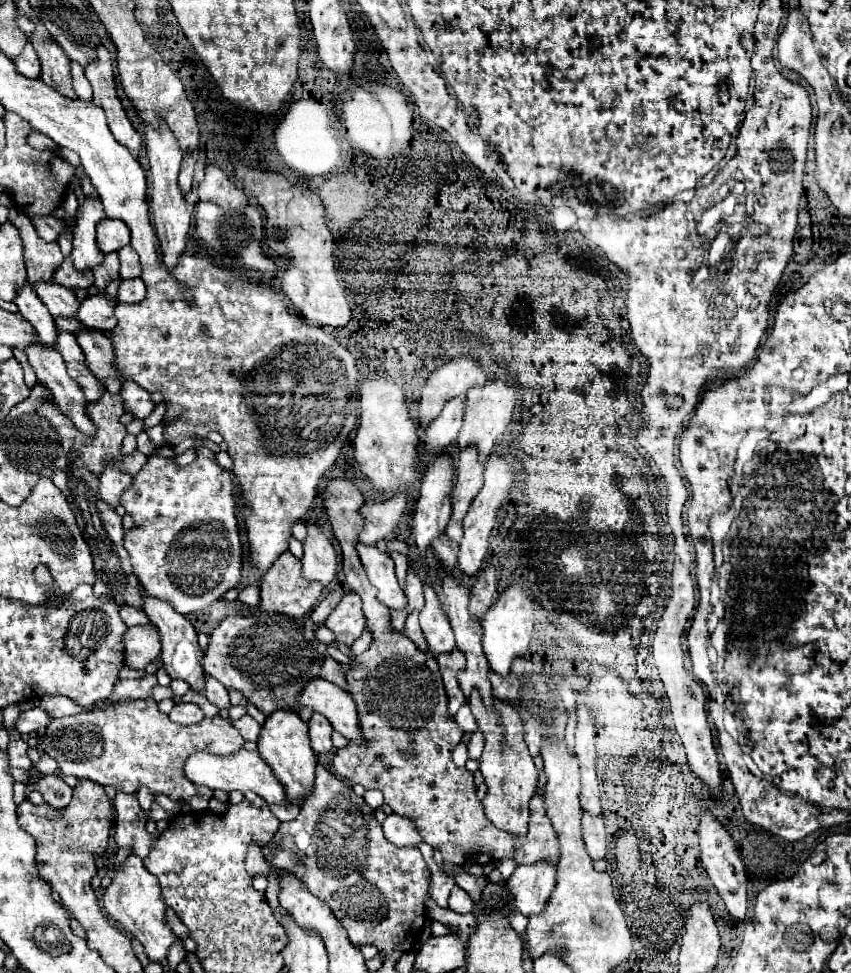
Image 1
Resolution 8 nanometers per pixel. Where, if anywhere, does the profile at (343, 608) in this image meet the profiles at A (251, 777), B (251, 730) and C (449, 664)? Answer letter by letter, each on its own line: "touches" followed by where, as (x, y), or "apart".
A: apart
B: apart
C: apart

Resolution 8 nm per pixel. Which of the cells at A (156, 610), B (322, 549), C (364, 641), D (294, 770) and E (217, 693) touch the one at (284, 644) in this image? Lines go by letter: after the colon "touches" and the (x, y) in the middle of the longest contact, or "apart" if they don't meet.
A: touches (202, 663)
B: apart
C: apart
D: touches (289, 711)
E: touches (219, 681)

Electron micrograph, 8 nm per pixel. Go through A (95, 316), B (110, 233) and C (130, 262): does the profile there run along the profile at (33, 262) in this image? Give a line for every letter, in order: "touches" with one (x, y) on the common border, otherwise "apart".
A: apart
B: apart
C: apart

